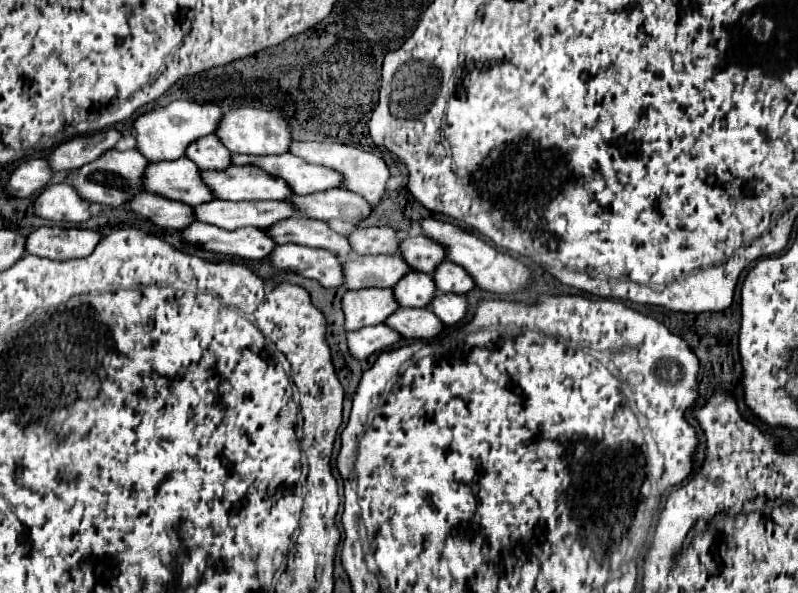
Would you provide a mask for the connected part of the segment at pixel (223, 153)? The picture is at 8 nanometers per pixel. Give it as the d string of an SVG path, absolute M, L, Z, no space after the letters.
M215 135L193 141L193 145L185 149L185 157L189 157L199 169L225 169L231 165L231 153Z

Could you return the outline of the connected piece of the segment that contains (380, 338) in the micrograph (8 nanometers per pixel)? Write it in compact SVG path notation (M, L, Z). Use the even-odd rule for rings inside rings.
M373 325L353 333L347 333L347 349L353 359L367 359L373 353L385 351L399 341L399 333L389 329L387 325Z

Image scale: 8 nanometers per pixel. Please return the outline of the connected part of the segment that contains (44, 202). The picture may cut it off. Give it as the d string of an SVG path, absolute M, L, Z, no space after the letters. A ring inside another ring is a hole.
M47 185L33 203L33 211L37 217L51 221L71 221L81 223L89 219L89 203L83 201L77 191L67 185Z

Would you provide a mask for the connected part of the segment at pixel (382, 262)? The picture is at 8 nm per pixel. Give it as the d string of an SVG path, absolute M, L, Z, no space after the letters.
M363 255L343 263L347 289L393 287L411 267L399 255Z

